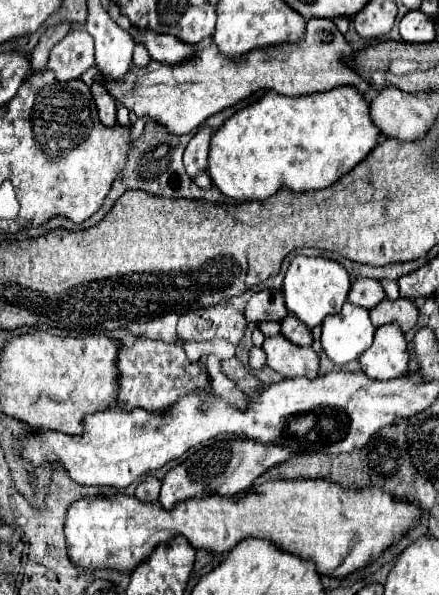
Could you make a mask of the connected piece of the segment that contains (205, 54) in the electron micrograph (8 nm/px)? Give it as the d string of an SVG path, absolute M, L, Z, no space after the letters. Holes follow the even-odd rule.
M315 17L307 21L305 39L297 47L267 47L245 55L243 59L227 59L215 45L205 47L181 65L163 65L151 61L145 69L133 69L121 81L109 81L103 77L107 91L115 101L135 111L137 117L149 115L161 121L171 133L183 135L197 129L211 115L247 99L255 91L275 91L281 95L311 95L317 91L329 91L339 85L355 85L361 93L369 91L369 83L363 81L353 69L341 63L341 57L353 55L353 49L345 41L343 33L331 19ZM167 67L167 81L159 83L159 69Z

